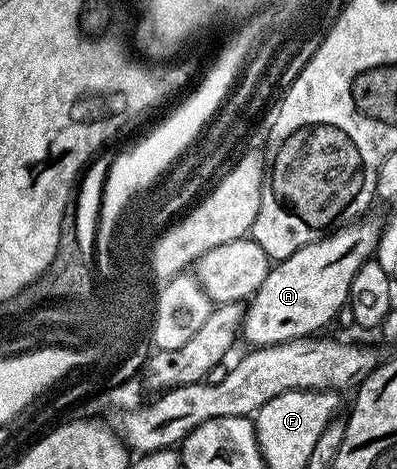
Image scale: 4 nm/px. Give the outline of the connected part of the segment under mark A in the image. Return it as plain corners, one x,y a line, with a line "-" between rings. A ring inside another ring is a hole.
366,218
328,233
326,238
320,238
319,241
293,252
293,256
276,261
268,269
265,280
250,299
244,319
243,334
252,342
252,347
272,346
294,338
306,338
338,319
340,308
348,305
353,276
357,276
361,264
376,253
379,244
381,226
379,228
373,219

